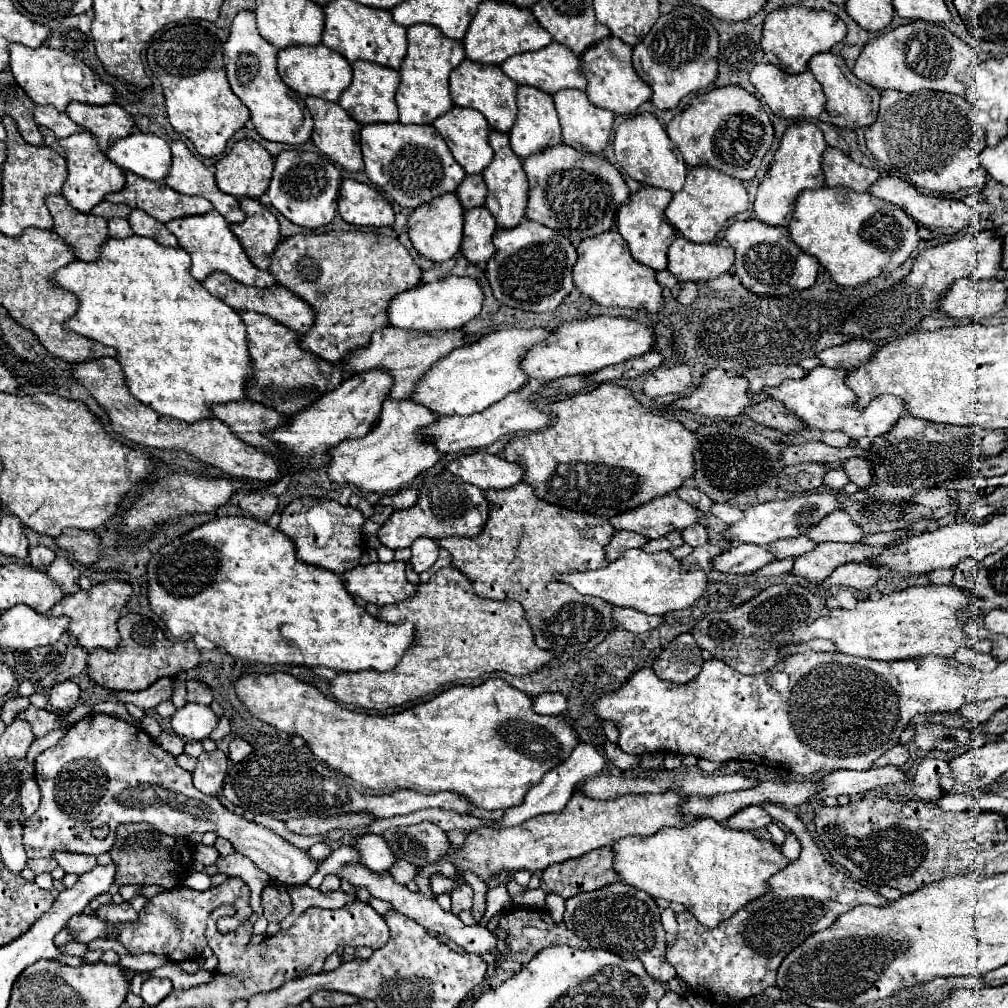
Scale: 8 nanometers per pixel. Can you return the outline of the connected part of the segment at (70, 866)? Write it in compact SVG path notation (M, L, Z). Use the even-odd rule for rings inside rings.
M59 852L59 856L53 856L57 860L57 864L69 874L85 874L89 870L93 870L97 866L97 858L93 856L79 856L79 854L67 854L67 852Z

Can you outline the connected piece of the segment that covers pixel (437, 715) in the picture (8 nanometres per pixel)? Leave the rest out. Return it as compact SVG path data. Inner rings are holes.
M283 672L241 676L235 682L235 690L239 700L255 718L275 726L277 730L305 738L319 760L367 788L383 792L411 788L421 794L449 790L465 796L469 802L485 810L503 810L521 804L529 788L553 768L553 758L555 766L565 762L571 750L579 744L577 732L563 718L537 714L533 710L533 696L509 686L501 678L491 678L479 686L453 686L429 702L391 716L351 712L335 700L325 698L315 686Z

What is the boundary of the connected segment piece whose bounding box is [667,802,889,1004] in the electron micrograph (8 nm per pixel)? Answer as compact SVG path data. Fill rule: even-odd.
M763 802L761 806L799 838L803 846L801 856L769 880L771 890L765 896L743 906L731 920L725 920L717 928L705 928L689 912L675 914L679 936L677 942L667 948L667 960L675 966L677 976L685 980L695 994L717 1004L737 1004L775 986L777 968L783 958L807 936L829 928L839 914L859 904L889 904L881 894L827 864L811 834L805 830L805 824L791 810L771 802Z

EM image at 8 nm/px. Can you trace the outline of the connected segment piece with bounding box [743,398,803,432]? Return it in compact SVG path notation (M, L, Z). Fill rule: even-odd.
M767 398L765 402L759 402L759 404L747 406L743 410L743 414L763 426L771 426L781 432L793 432L793 430L803 428L803 424L799 424L799 420L795 420L795 416L787 416L787 412L783 412L783 406L775 404L775 400L771 400L771 398Z

